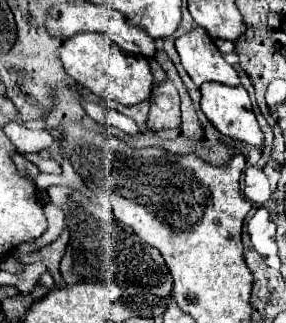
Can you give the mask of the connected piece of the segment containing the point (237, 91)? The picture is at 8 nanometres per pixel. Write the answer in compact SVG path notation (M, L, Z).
M217 82L201 84L201 110L221 134L251 146L263 144L263 134L243 86L225 86Z

